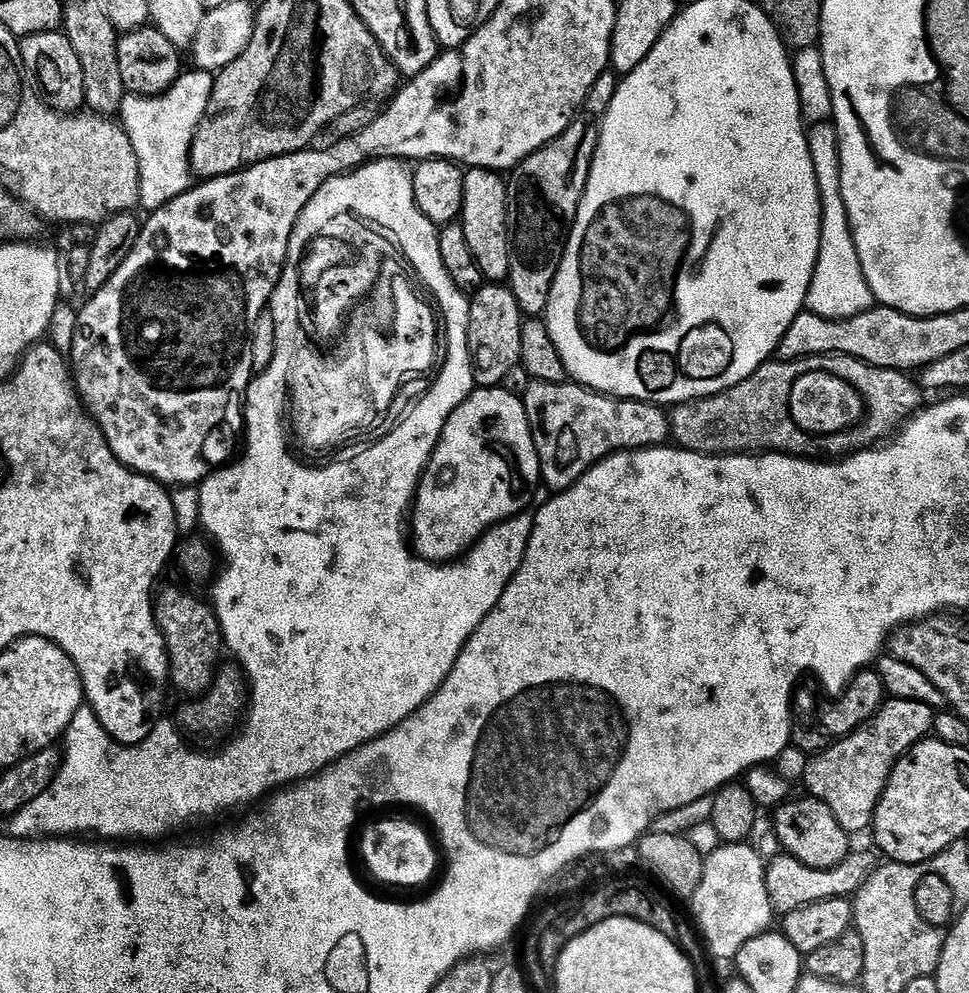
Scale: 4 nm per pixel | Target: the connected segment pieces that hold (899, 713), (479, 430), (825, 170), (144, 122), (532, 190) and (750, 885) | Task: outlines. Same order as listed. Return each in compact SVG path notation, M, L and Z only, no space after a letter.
M885 699L873 720L857 732L817 752L804 768L804 784L815 800L830 806L838 826L850 834L867 833L872 826L878 802L888 785L894 766L918 741L932 732L934 709L913 700Z
M477 387L450 414L438 446L430 458L424 477L416 490L415 511L420 511L420 520L428 524L428 544L432 548L461 548L467 550L488 529L512 516L519 516L529 507L531 492L541 483L540 459L534 446L528 415L522 410L508 412L510 393L503 387Z
M809 139L810 158L814 158L814 174L818 174L818 190L822 202L822 234L818 246L818 262L814 266L814 278L808 291L807 311L827 320L849 320L873 307L874 297L862 274L862 262L858 262L858 250L850 230L846 214L846 202L842 202L840 185L840 142Z
M197 68L191 71L181 73L175 83L154 95L127 93L118 109L121 127L135 152L139 207L146 212L156 211L180 195L182 178L190 174L192 140L207 115L215 84L213 73Z
M577 115L558 138L532 152L506 176L508 189L508 279L514 298L525 317L543 317L550 290L560 269L568 235L584 197L592 165L588 120Z
M748 842L724 844L719 846L720 848L714 849L712 853L709 851L704 861L702 882L690 898L692 912L696 915L697 922L700 923L700 932L704 935L709 950L718 959L728 960L728 962L735 961L742 946L746 946L746 942L750 942L750 938L760 936L773 927L774 909L770 894L766 890L766 874L768 873L766 860L765 857L760 857L750 845L751 843Z

